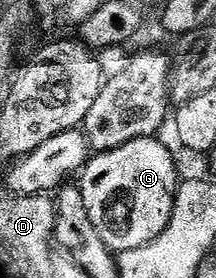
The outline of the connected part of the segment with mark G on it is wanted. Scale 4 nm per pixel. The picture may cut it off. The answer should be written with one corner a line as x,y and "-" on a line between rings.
144,136
110,152
96,153
79,173
81,179
79,187
87,214
95,230
98,231
99,238
113,254
147,246
147,242
159,238
159,234
167,230
167,222
171,222
179,177
177,177
177,164
173,161
168,146
160,144
159,141
160,139

